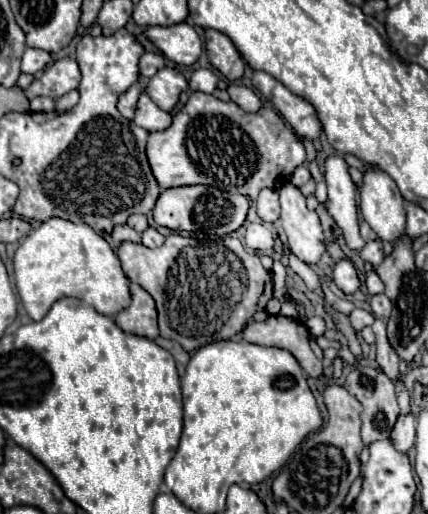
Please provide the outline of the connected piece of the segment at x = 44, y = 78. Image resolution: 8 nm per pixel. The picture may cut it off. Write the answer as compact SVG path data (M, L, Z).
M63 57L63 59L57 59L51 67L47 67L43 75L35 79L25 93L29 99L37 95L49 95L53 99L59 99L71 89L77 89L79 81L81 81L79 63L75 61L75 57Z

